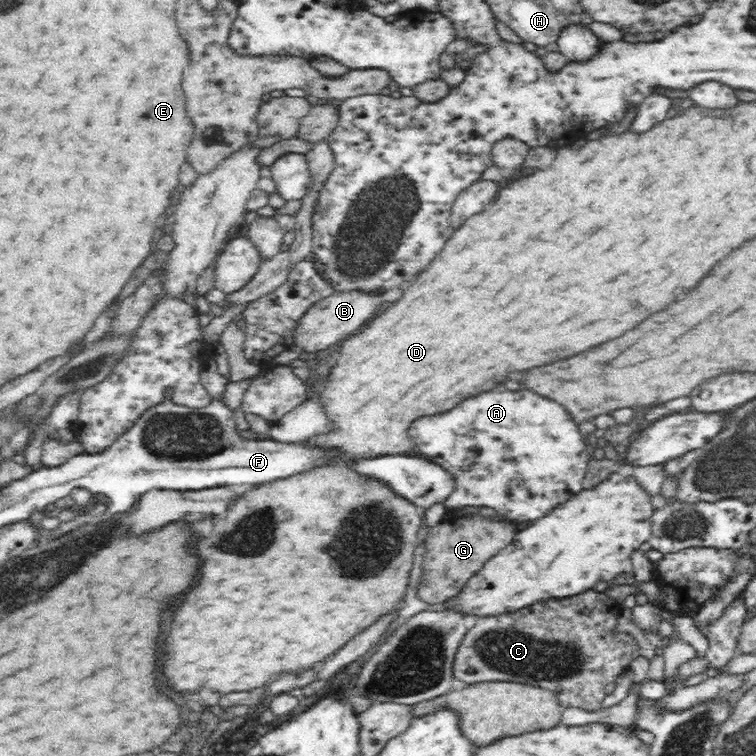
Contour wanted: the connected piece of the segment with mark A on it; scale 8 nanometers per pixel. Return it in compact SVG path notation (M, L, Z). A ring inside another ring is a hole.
M524 390L522 392L482 392L478 396L470 396L470 398L462 400L458 406L454 406L448 412L442 412L442 414L424 414L424 416L412 420L406 427L405 435L410 439L410 442L412 442L416 449L422 451L424 455L428 454L428 458L436 460L438 465L441 465L444 469L452 472L452 475L456 476L456 487L458 487L458 490L450 496L448 502L444 502L446 509L460 510L463 508L474 508L475 506L480 509L481 506L487 506L488 508L494 509L498 515L506 516L511 522L534 522L537 519L544 518L544 516L551 515L553 511L562 507L568 500L574 499L580 492L585 491L584 480L586 480L588 465L591 459L591 450L586 438L572 424L568 412L564 412L562 406L558 406L552 400L542 400L540 396L530 394L530 392L524 392Z

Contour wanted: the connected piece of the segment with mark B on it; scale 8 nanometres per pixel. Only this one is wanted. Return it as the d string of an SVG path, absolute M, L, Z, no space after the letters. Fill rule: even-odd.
M350 289L349 291L332 290L330 295L320 302L316 302L302 318L298 328L298 336L286 346L299 350L315 351L328 348L331 344L340 343L348 336L358 333L366 323L370 323L378 316L389 302L386 300L386 289Z

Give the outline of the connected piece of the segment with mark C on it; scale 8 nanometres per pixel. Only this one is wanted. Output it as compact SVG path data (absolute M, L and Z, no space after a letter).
M588 590L572 598L538 604L536 608L528 608L528 612L520 612L516 616L504 616L500 620L475 619L456 647L451 666L453 680L464 686L494 680L531 684L554 692L564 709L598 711L600 703L608 696L608 687L616 684L624 672L628 673L631 664L644 656L640 640L624 632L624 628L616 628L621 613L620 600L605 592Z

